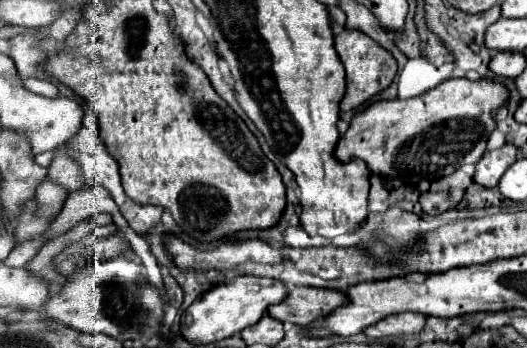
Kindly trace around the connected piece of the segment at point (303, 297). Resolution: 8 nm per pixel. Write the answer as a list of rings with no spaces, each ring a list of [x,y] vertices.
[[[299,286],[289,292],[289,298],[269,308],[269,314],[279,322],[291,322],[297,326],[311,326],[317,318],[329,316],[339,306],[349,304],[347,292],[341,290],[317,290],[313,286]]]

